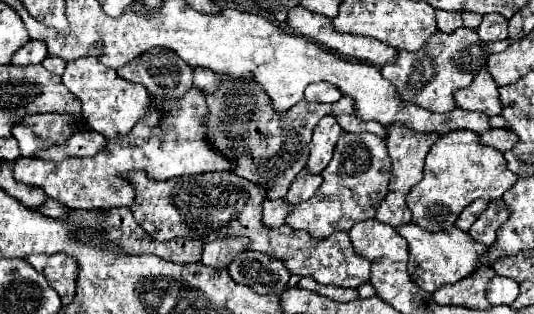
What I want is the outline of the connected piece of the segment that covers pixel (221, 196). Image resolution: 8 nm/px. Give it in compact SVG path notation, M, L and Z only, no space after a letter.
M128 172L124 176L136 190L136 200L130 206L134 220L154 238L194 238L200 242L212 242L216 238L246 236L250 240L248 250L264 252L280 260L292 274L312 276L320 284L334 284L342 288L358 288L370 278L370 262L356 254L350 236L346 232L332 234L330 238L314 240L304 230L290 226L268 228L262 224L262 202L266 200L266 188L252 184L234 172L208 172L186 178L172 178L156 182L144 172Z

